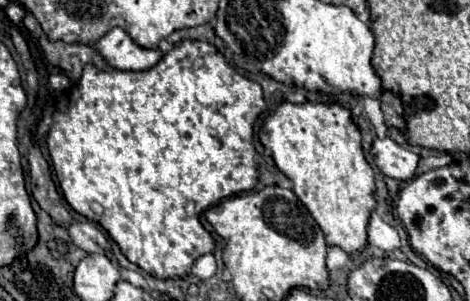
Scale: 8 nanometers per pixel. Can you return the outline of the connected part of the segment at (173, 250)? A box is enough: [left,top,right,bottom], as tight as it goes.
[47,40,265,278]

